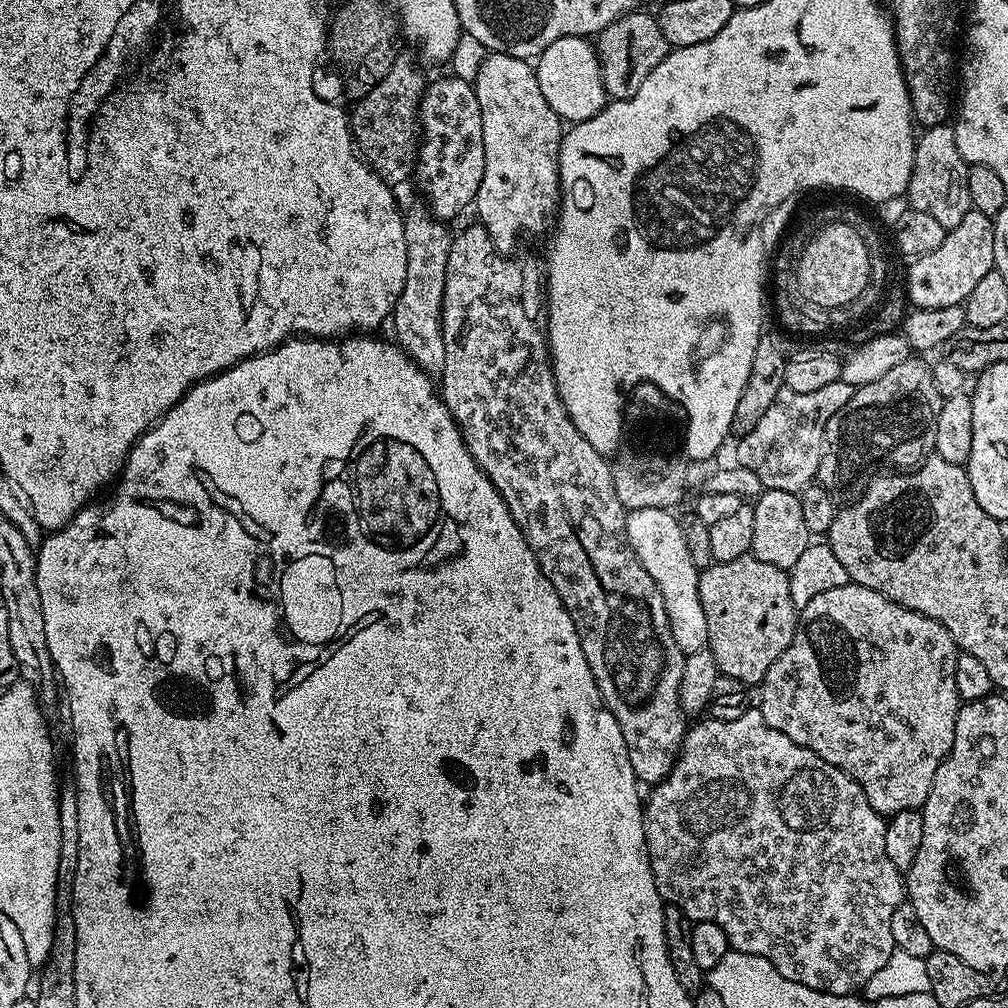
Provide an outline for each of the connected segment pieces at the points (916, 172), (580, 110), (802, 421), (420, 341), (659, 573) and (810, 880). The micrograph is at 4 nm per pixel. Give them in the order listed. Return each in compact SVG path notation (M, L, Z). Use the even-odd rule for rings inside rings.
M945 122L925 128L917 135L914 150L914 166L910 170L910 182L906 193L908 208L931 214L945 230L958 226L968 212L973 211L970 202L970 186L966 186L968 163L958 154L956 129Z
M567 36L558 38L558 42L550 42L546 50L541 52L534 64L538 86L542 86L542 98L550 102L550 106L560 115L561 121L579 122L586 118L594 118L606 103L604 91L604 79L600 73L600 58L596 55L596 49L591 39L582 36Z
M842 379L830 382L830 386L822 386L822 390L792 392L784 388L778 398L774 398L770 410L766 410L766 414L758 421L758 426L754 426L754 430L735 441L735 463L746 470L754 470L765 489L800 494L816 480L816 471L824 453L826 426L830 418L834 418L834 414L838 414L838 410L842 410L842 406L850 402L853 391Z
M421 206L421 208L416 208L412 213L407 213L404 216L404 233L406 234L406 282L402 286L402 294L398 298L396 307L393 308L390 317L390 325L396 331L396 336L394 336L395 343L400 345L400 351L408 353L409 360L413 360L419 368L425 372L430 377L436 378L443 373L444 367L446 366L446 342L442 338L442 294L446 290L446 260L450 258L450 246L452 245L453 233L448 232L449 225L443 220L436 219L432 215L431 211L427 207Z
M634 509L627 513L626 534L628 546L637 562L647 570L650 578L654 578L662 594L662 602L666 602L666 614L674 642L678 642L685 656L689 656L708 647L708 631L706 614L702 611L698 594L700 572L690 558L690 550L686 550L686 538L682 534L680 520L675 515L675 511L666 509Z
M749 710L742 718L733 720L701 719L687 729L684 743L680 746L680 756L666 779L647 793L644 804L644 837L648 847L648 861L658 886L658 894L665 905L678 906L689 920L714 922L726 930L729 945L737 952L766 958L782 974L802 986L810 986L819 992L829 992L839 996L851 996L864 990L870 978L877 974L891 958L897 946L894 934L890 934L890 918L898 906L905 903L906 884L902 873L896 869L894 862L886 858L885 817L870 806L862 786L842 770L830 766L818 754L809 748L794 743L786 734L774 730L762 718L759 710Z

